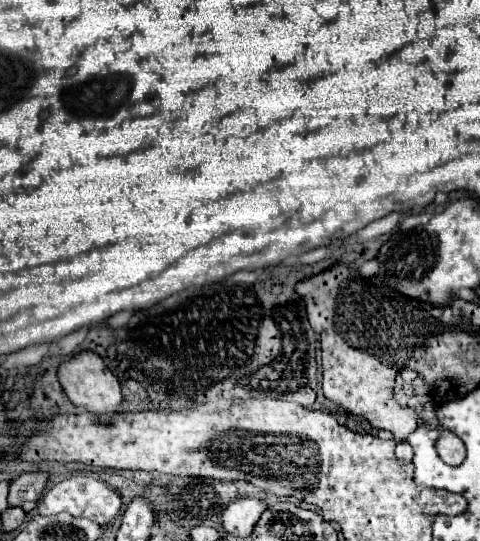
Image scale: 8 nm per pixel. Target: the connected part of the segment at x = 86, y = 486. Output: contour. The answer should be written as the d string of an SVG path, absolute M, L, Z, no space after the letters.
M72 476L68 480L58 482L56 486L52 486L42 496L42 500L38 504L38 512L42 516L52 516L52 514L58 514L58 512L68 512L68 514L72 514L76 518L84 516L84 518L88 518L92 522L106 524L106 522L110 522L120 512L120 506L122 506L120 494L116 490L112 490L106 482L90 478L90 476Z

